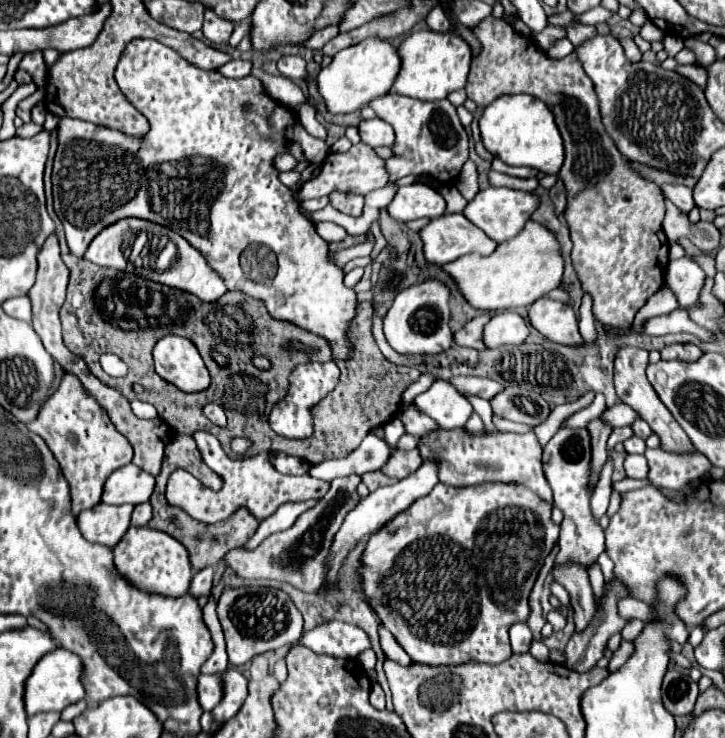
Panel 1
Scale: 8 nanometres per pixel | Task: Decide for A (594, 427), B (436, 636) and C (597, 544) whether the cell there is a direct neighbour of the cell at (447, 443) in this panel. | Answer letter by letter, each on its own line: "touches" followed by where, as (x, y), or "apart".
A: apart
B: touches (499, 481)
C: touches (545, 475)

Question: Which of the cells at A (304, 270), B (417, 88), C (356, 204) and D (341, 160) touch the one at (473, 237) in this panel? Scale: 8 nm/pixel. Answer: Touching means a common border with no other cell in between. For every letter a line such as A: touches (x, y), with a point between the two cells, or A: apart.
A: apart
B: apart
C: apart
D: apart

